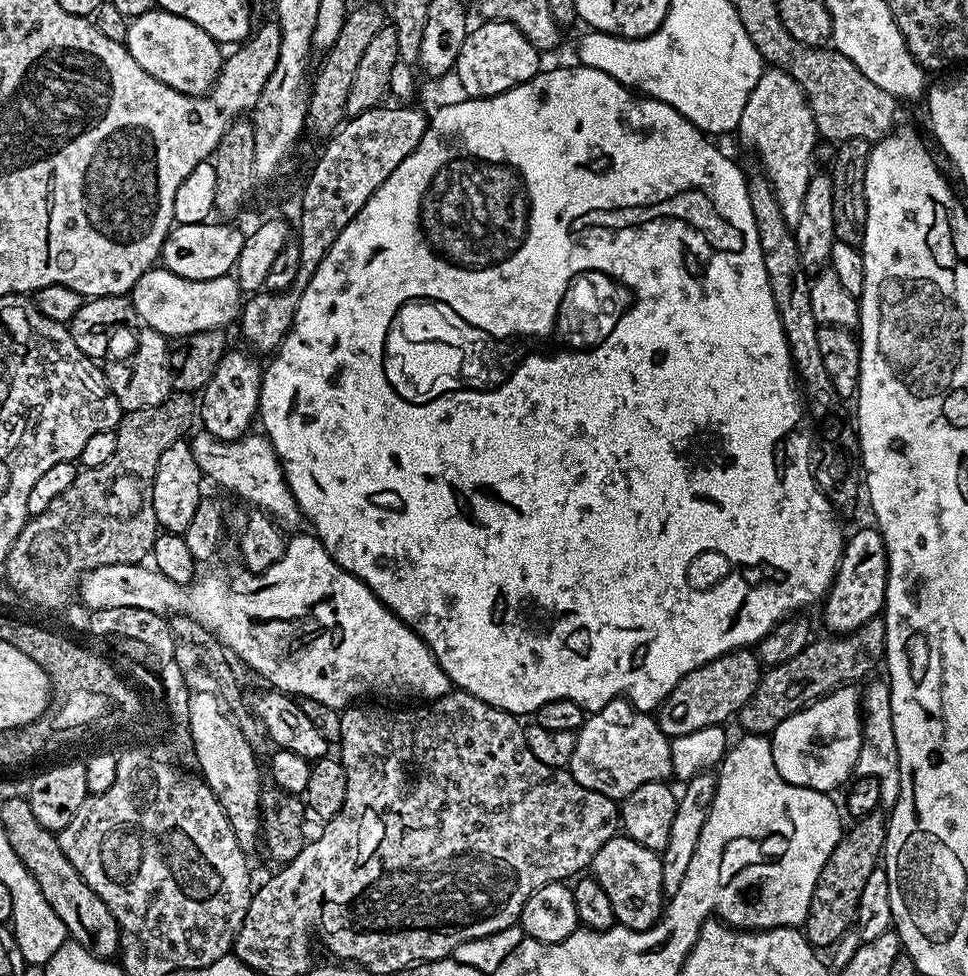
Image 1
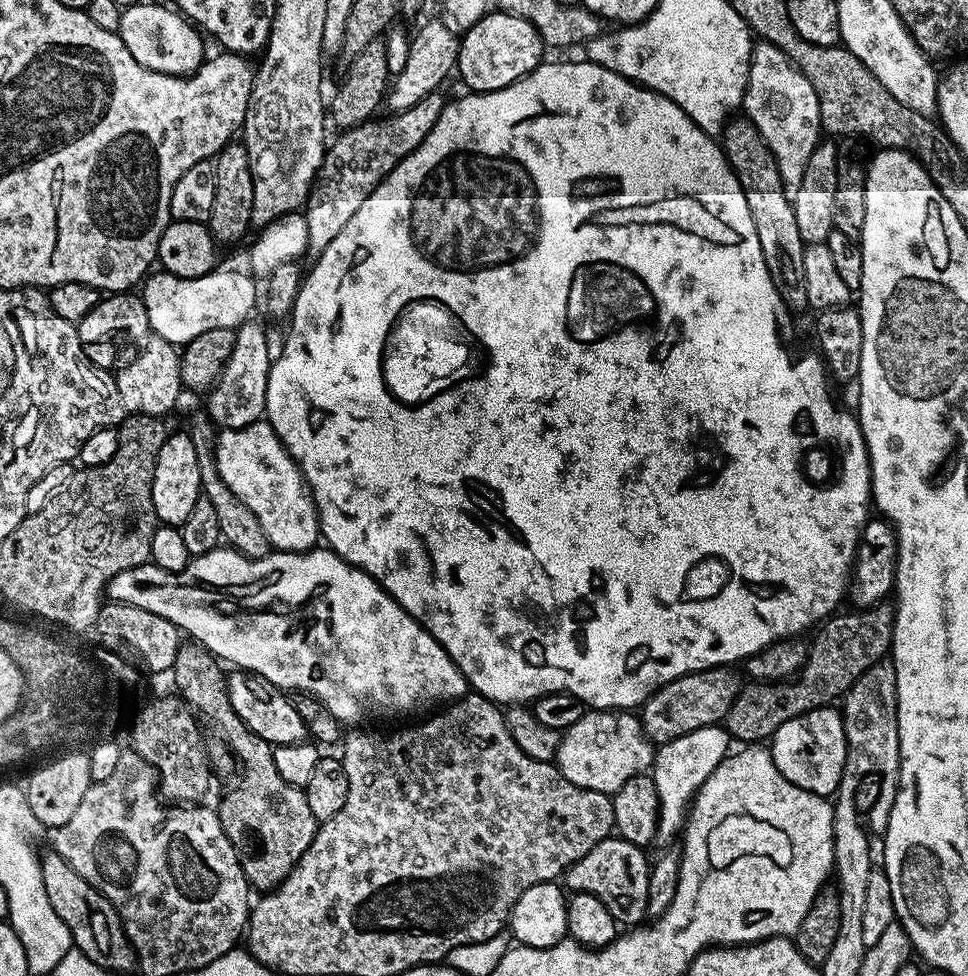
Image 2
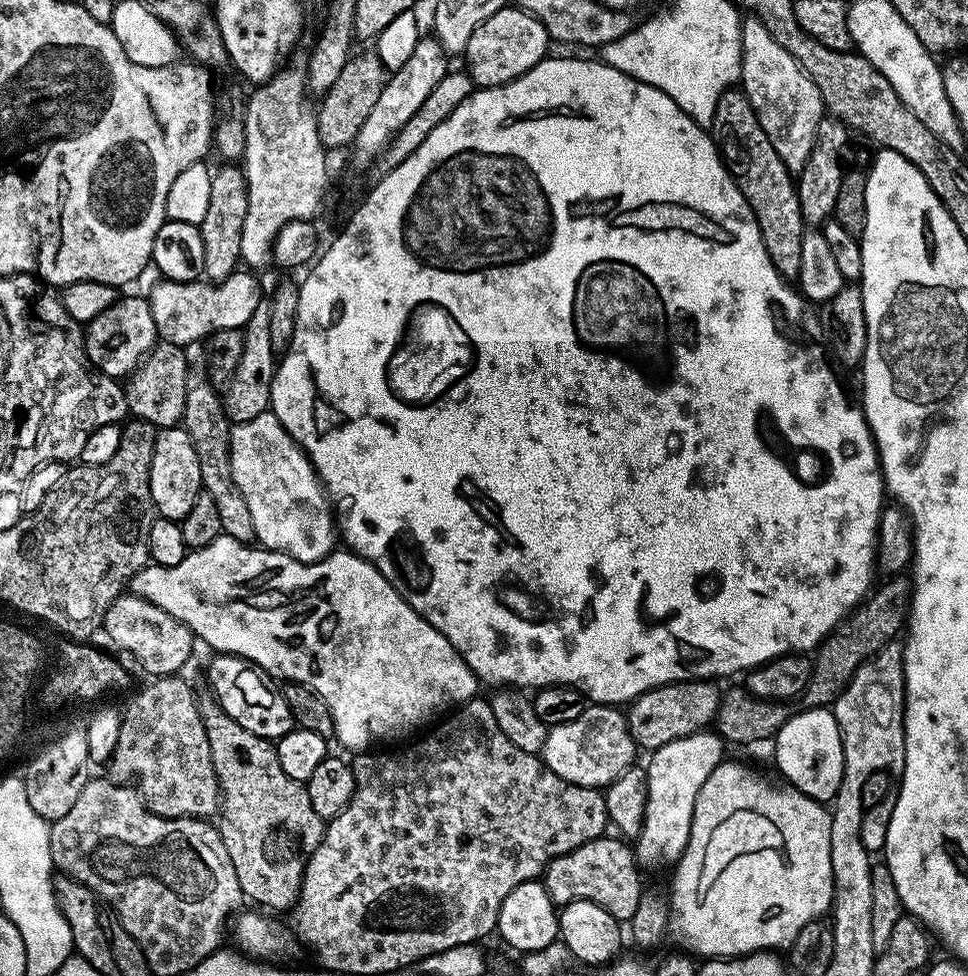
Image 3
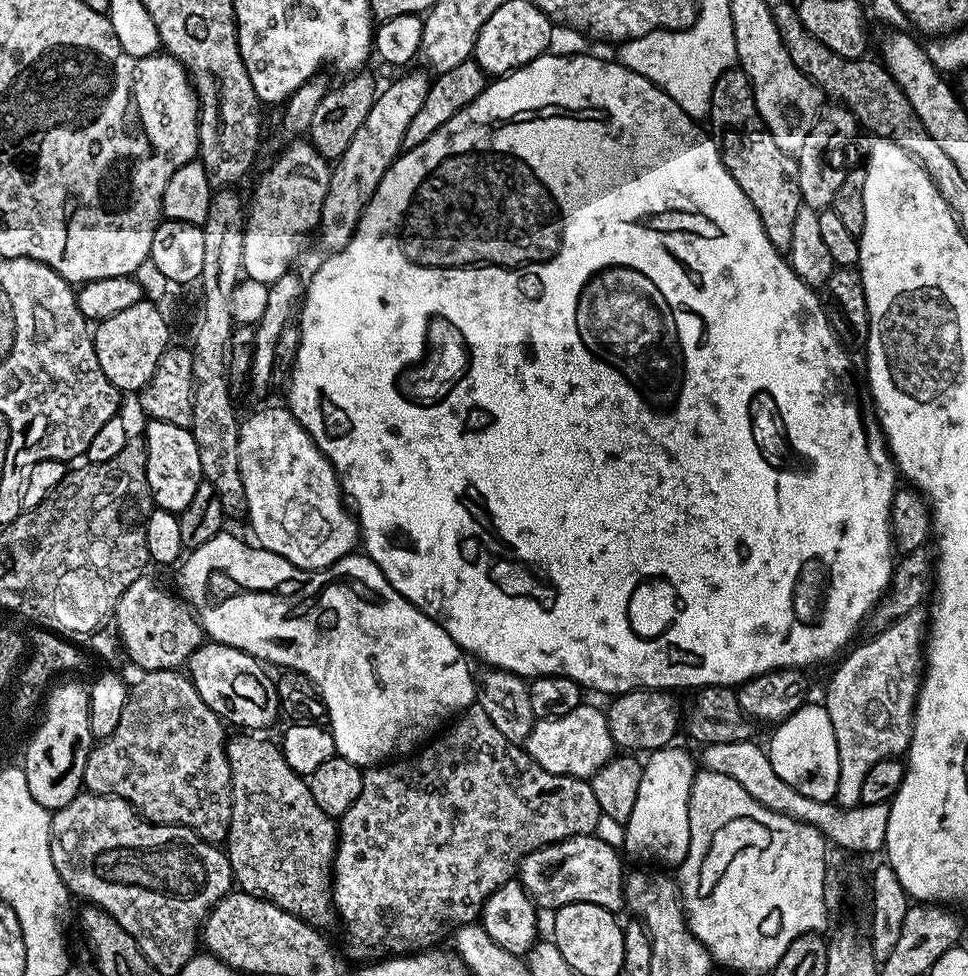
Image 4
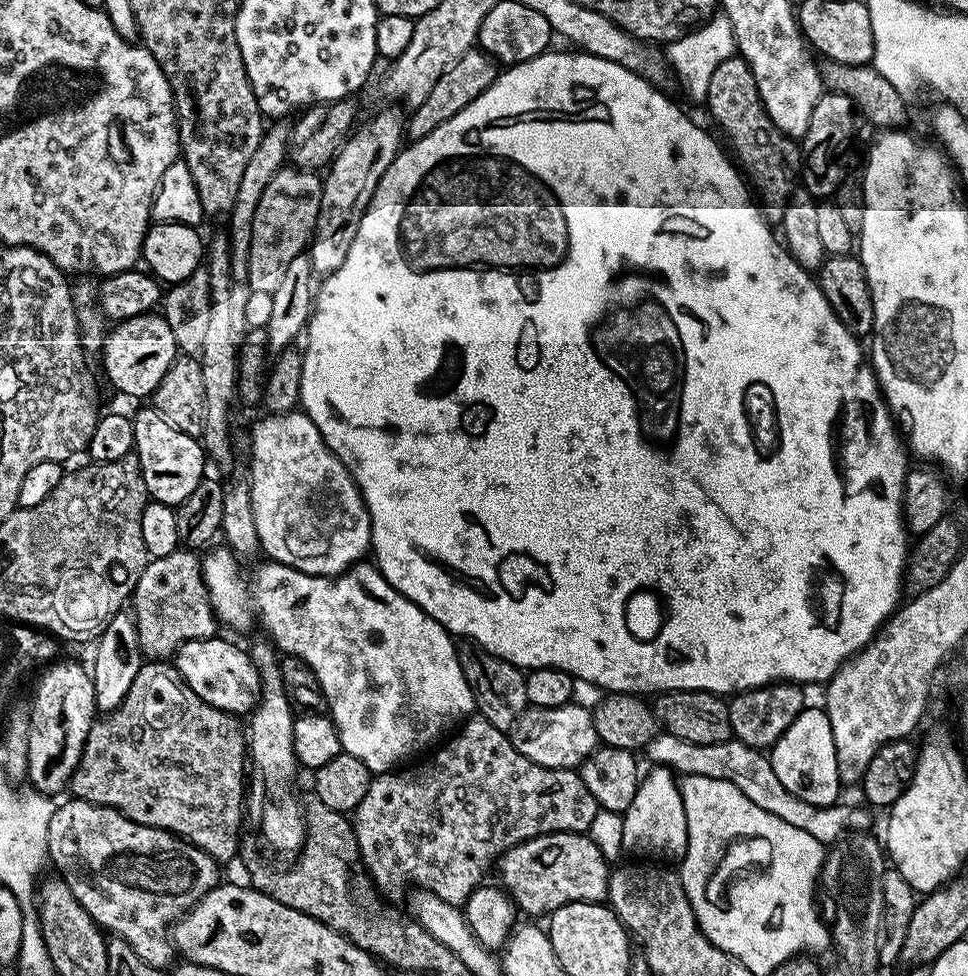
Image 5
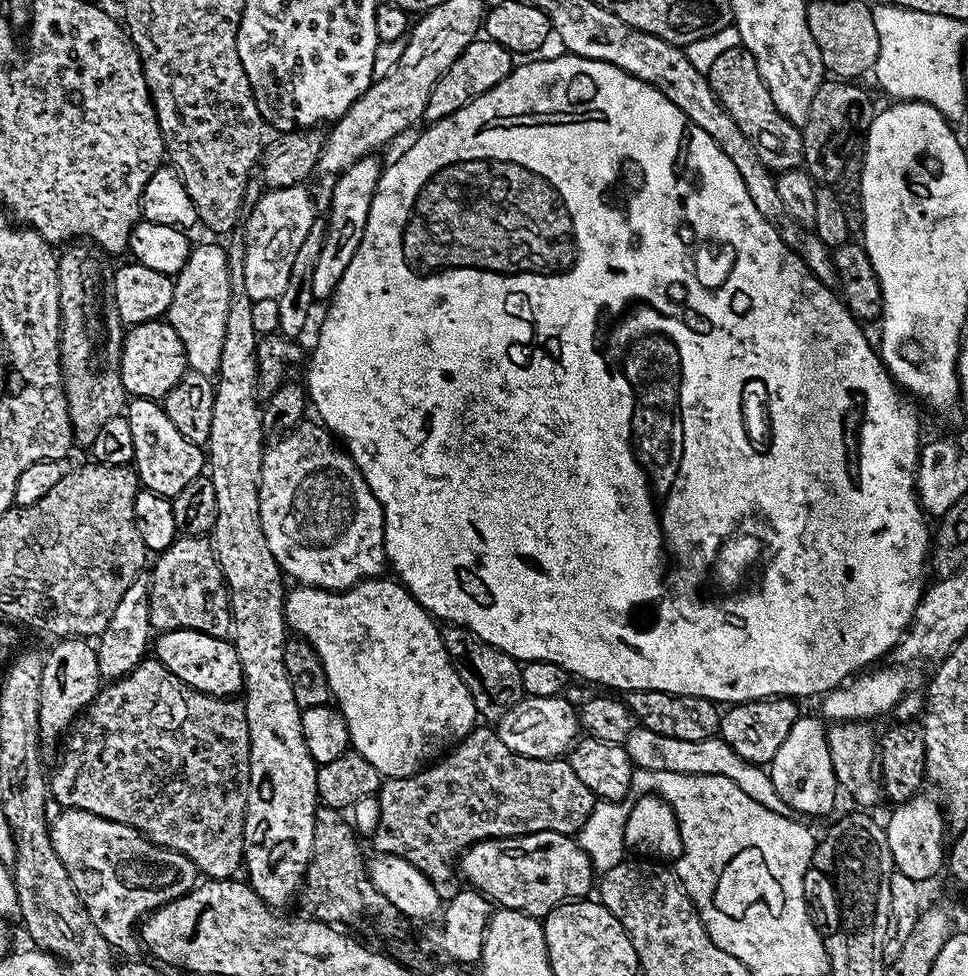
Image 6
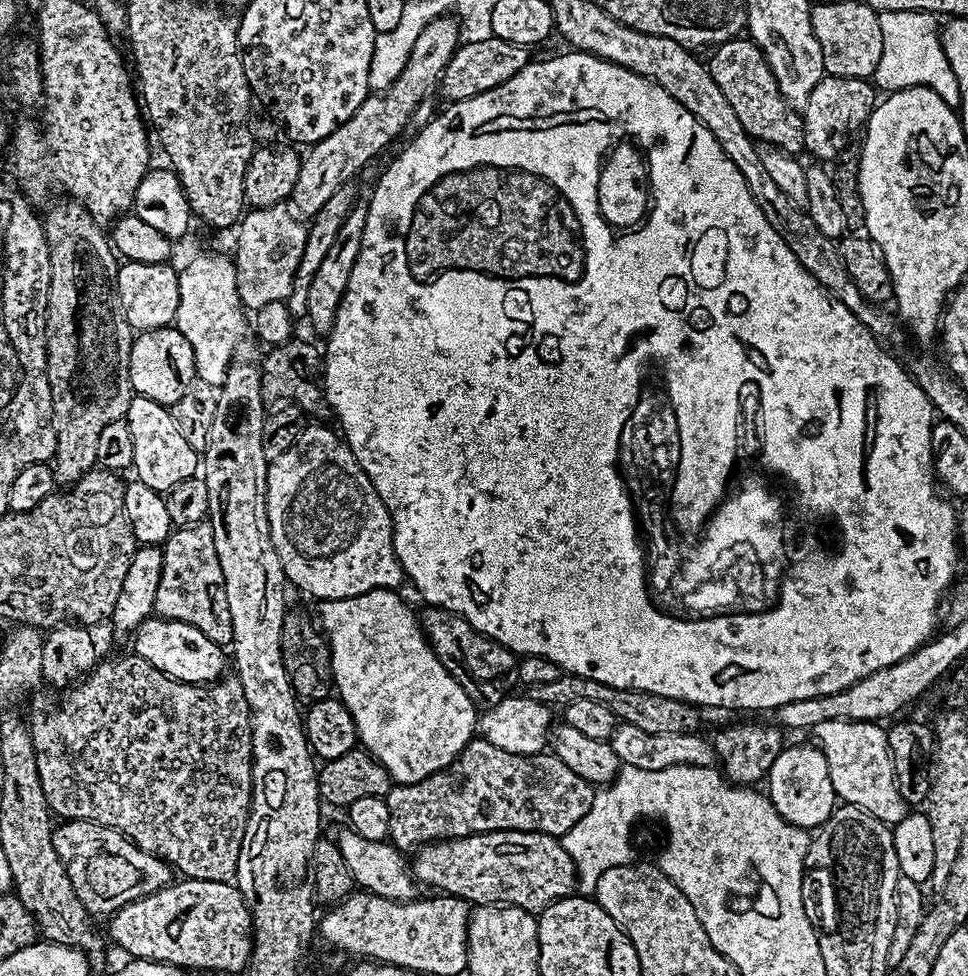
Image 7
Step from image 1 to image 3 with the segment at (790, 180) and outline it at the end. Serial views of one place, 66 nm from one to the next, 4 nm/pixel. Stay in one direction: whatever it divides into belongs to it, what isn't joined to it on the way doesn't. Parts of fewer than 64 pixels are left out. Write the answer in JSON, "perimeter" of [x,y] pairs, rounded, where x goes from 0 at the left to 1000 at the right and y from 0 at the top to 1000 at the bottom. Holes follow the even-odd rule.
{"perimeter":[[[774,15],[764,26],[764,46],[767,47],[767,59],[764,60],[764,81],[767,92],[787,129],[791,133],[791,141],[795,141],[795,150],[804,154],[804,162],[814,175],[819,178],[825,178],[833,170],[837,162],[837,154],[843,144],[843,134],[848,123],[852,122],[853,112],[849,100],[845,96],[845,88],[826,70],[825,64],[817,57],[800,39],[795,39],[795,31],[787,27],[787,23],[782,16]]]}

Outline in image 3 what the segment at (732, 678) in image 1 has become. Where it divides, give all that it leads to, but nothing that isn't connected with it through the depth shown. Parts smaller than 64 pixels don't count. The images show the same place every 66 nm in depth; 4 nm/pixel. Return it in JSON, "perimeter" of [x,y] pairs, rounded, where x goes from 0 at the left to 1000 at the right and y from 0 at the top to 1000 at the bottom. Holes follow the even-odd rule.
{"perimeter":[[[707,697],[682,701],[658,713],[647,727],[649,750],[660,767],[675,770],[714,751],[732,745],[740,737],[746,712],[739,698]]]}

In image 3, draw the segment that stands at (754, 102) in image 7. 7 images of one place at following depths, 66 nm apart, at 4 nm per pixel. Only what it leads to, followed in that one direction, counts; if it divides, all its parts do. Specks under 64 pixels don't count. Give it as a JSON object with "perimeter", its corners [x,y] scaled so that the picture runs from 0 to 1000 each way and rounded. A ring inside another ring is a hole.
{"perimeter":[[[757,88],[744,97],[733,131],[737,136],[744,135],[742,151],[748,170],[783,227],[787,252],[791,252],[791,260],[795,260],[795,268],[800,268],[800,277],[804,277],[811,287],[821,288],[829,273],[829,244],[833,231],[819,177],[814,175],[808,162],[804,162],[804,154],[795,150],[791,133],[787,133],[771,96],[763,89]]]}

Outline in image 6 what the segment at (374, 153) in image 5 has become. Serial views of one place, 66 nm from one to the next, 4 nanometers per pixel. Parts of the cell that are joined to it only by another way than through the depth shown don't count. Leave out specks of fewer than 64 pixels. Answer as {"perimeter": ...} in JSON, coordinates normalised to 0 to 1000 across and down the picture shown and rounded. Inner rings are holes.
{"perimeter":[[[388,158],[375,160],[366,166],[366,170],[362,170],[346,181],[344,189],[347,190],[344,191],[343,202],[339,205],[333,260],[329,260],[329,268],[324,268],[322,296],[327,308],[338,308],[347,298],[349,289],[353,289],[353,281],[357,281],[357,273],[362,273],[362,264],[366,264],[374,248],[374,240],[378,240],[378,223],[382,223],[382,207],[388,198],[395,175],[395,167],[393,168],[390,161]]]}

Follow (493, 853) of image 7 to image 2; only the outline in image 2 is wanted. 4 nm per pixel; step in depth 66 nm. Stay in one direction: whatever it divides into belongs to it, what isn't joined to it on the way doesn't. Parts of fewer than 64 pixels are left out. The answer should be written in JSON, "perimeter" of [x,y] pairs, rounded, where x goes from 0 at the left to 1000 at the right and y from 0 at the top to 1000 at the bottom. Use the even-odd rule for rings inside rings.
{"perimeter":[[[629,859],[618,863],[605,879],[597,879],[588,887],[581,902],[588,915],[608,914],[614,916],[630,932],[630,936],[640,949],[657,949],[661,942],[669,939],[669,913],[671,912],[670,878],[665,878],[666,870],[660,865],[652,865],[639,859]]]}

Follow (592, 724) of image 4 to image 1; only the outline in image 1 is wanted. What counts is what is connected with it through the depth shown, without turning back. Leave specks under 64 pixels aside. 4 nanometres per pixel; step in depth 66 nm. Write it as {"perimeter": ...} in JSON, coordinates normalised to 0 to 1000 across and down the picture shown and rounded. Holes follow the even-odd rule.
{"perimeter":[[[624,732],[608,733],[595,751],[593,773],[586,790],[598,803],[639,822],[667,801],[689,800],[694,795],[694,763],[673,733],[657,734],[646,742],[626,735]]]}

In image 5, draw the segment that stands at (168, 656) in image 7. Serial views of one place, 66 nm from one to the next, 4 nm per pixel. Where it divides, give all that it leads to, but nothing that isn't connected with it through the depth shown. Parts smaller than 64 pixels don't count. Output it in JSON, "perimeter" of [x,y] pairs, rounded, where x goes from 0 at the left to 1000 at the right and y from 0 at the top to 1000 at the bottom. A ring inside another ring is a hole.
{"perimeter":[[[227,655],[192,658],[181,670],[180,683],[190,701],[196,703],[196,707],[200,707],[209,719],[248,736],[251,730],[259,731],[267,720],[271,708],[267,688],[252,664],[250,666],[246,661]]]}

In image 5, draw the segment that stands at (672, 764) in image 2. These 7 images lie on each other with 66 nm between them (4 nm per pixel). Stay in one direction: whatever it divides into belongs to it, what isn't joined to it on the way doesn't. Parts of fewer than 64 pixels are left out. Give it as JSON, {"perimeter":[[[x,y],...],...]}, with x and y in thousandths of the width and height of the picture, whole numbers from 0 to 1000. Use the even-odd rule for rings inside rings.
{"perimeter":[[[674,785],[664,792],[659,809],[655,814],[655,822],[643,833],[640,841],[640,869],[649,872],[653,879],[665,883],[701,883],[707,880],[711,870],[711,847],[709,846],[709,830],[705,822],[705,814],[699,792],[689,785]]]}

